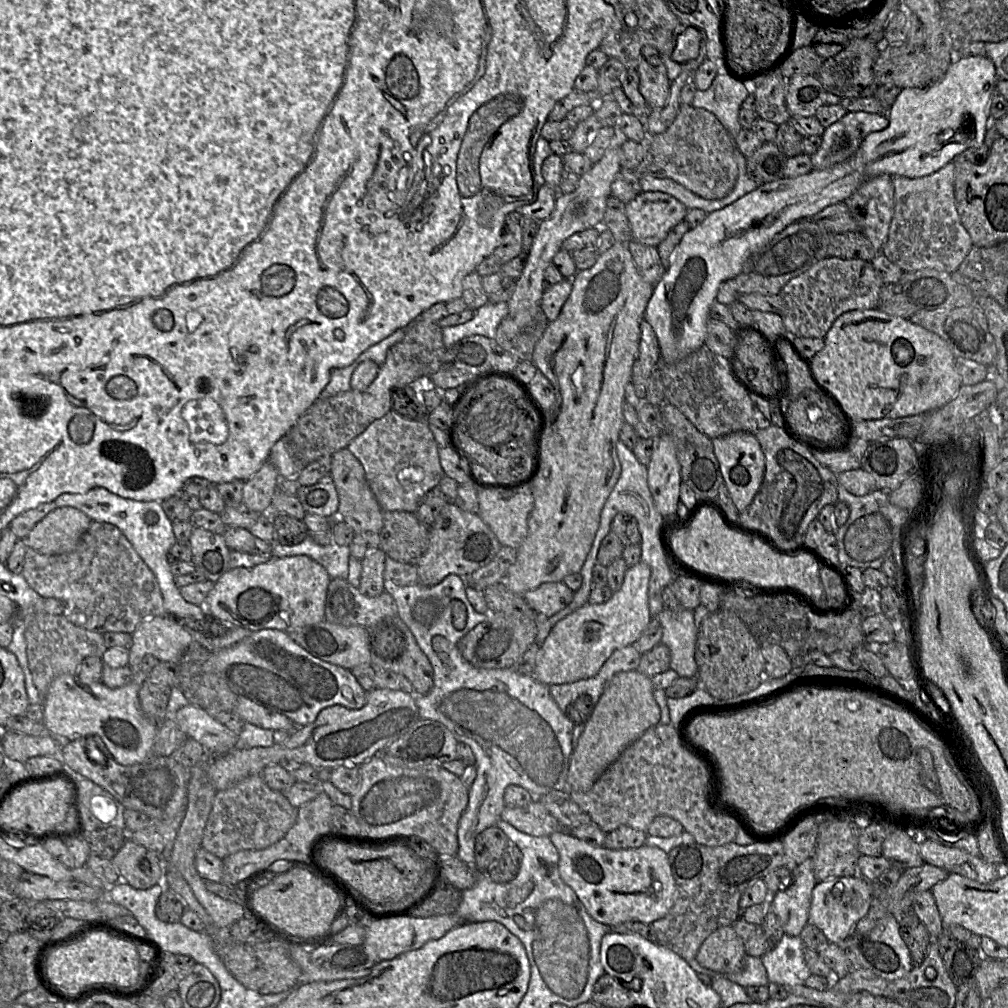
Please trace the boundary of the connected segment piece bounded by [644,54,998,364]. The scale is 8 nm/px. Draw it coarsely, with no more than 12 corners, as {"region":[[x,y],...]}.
{"region":[[956,56],[901,89],[847,161],[759,186],[689,229],[644,319],[661,361],[705,345],[720,285],[865,181],[984,144],[998,81]]}

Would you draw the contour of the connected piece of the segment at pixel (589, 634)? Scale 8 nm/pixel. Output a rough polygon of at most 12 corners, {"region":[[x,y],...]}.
{"region":[[649,565],[553,626],[533,677],[591,678],[651,621]]}

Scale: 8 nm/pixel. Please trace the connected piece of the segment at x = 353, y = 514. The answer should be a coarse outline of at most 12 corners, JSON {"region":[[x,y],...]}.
{"region":[[347,448],[331,455],[337,518],[380,534],[383,510]]}

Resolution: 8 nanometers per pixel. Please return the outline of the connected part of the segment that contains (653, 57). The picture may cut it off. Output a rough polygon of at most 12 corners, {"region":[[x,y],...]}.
{"region":[[644,46],[636,68],[649,109],[667,102],[671,81],[659,52]]}

